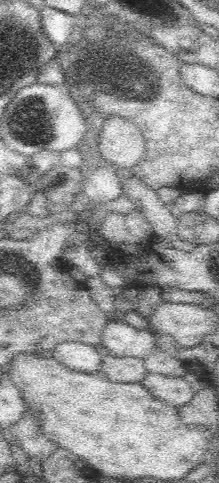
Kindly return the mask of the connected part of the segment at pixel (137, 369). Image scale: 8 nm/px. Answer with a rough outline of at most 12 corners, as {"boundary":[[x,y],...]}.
{"boundary":[[110,354],[101,357],[108,380],[141,383],[143,358]]}

